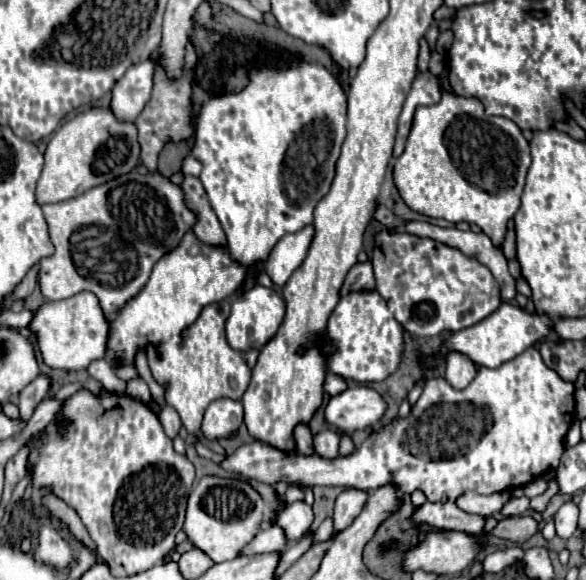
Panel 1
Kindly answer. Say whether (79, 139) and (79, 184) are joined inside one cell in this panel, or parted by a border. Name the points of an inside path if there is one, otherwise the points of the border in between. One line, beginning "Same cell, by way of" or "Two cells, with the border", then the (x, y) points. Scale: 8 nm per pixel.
Same cell, by way of (75, 160)

